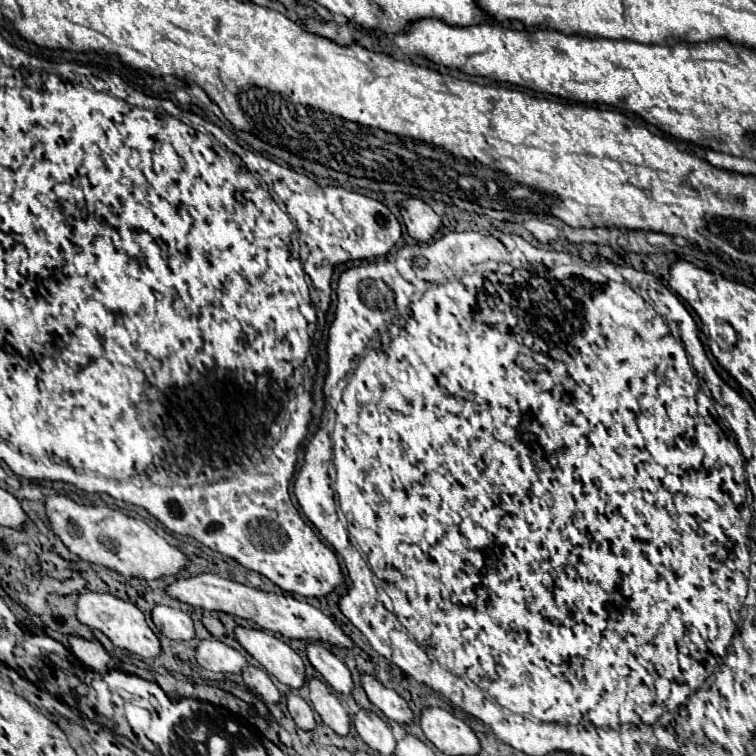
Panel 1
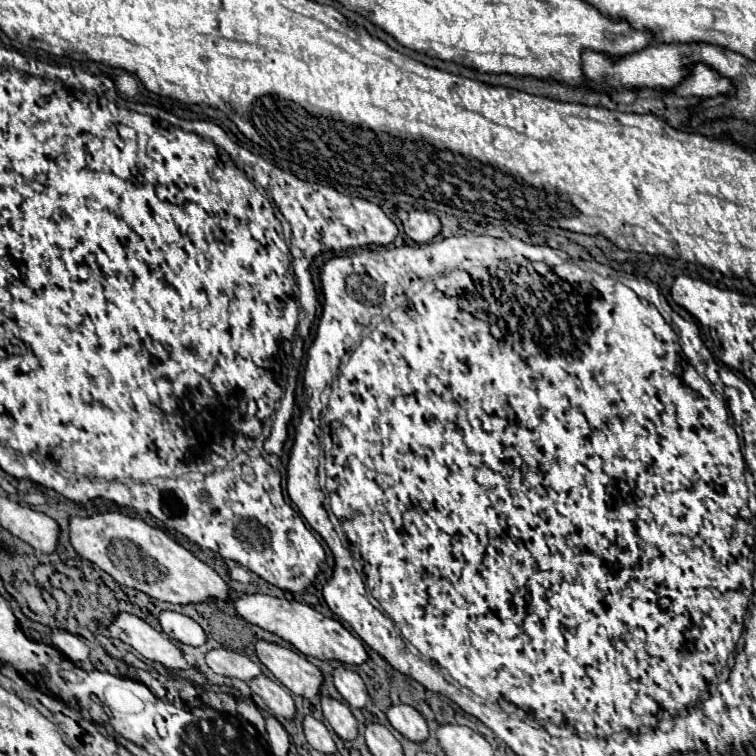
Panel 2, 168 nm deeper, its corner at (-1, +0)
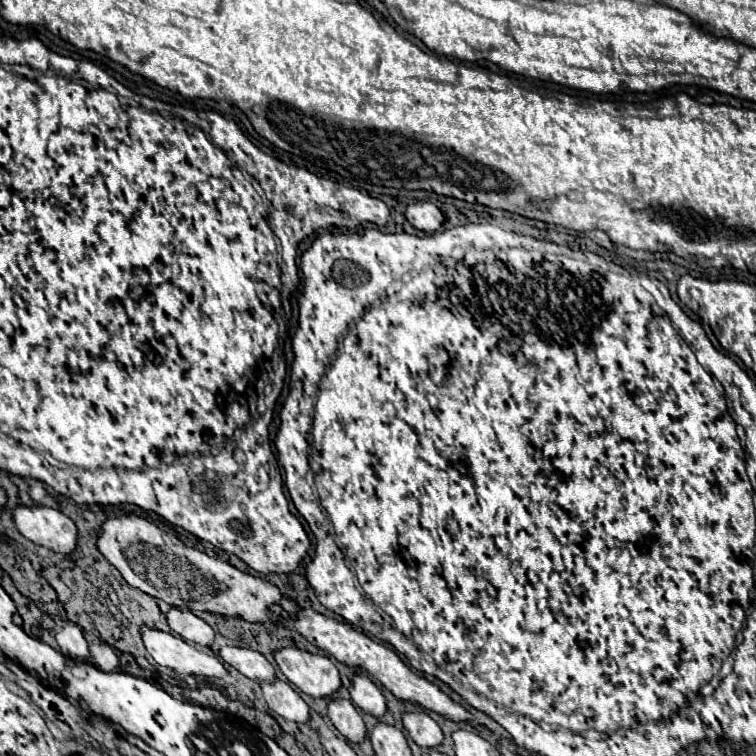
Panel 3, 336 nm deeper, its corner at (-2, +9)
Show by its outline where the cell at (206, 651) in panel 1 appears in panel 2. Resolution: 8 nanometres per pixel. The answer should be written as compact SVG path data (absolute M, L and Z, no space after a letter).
M224 647L208 651L206 663L214 673L224 677L236 677L242 681L250 681L262 673L260 667L254 661L250 661L246 655L240 655Z

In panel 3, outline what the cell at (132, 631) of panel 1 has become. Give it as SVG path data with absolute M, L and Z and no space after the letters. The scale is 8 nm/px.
M147 624L141 626L141 638L147 652L159 666L173 668L179 674L193 674L193 676L217 676L221 678L227 670L223 664L191 644L183 638L173 636L171 632L161 632Z

